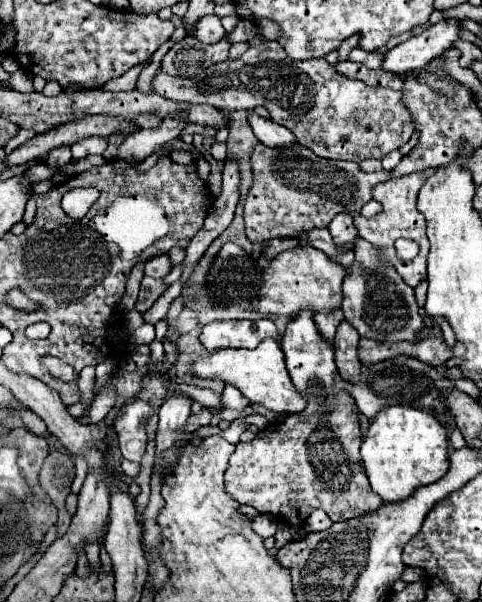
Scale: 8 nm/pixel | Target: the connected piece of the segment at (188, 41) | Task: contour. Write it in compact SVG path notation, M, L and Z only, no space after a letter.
M186 36L176 42L162 58L160 72L168 76L196 76L198 70L206 70L212 64L228 60L228 40L222 38L218 44L206 46L196 36Z

